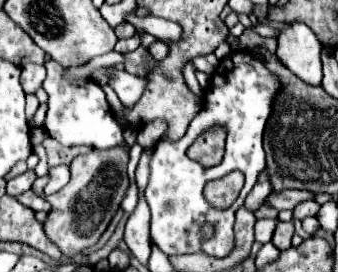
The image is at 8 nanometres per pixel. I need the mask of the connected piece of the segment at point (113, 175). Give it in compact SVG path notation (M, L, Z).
M121 145L115 149L91 149L85 155L77 155L71 161L71 181L61 191L47 197L53 205L49 219L45 221L45 233L65 253L81 253L95 245L115 217L123 195L127 193L127 163L129 147Z

